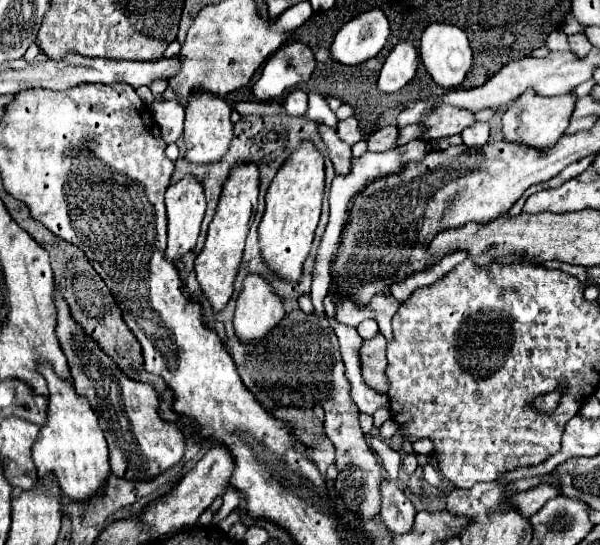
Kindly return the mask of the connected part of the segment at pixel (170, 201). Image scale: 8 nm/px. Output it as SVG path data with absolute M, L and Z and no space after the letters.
M183 177L181 181L169 185L165 191L169 241L167 253L169 261L181 259L185 253L193 251L199 227L205 215L205 195L203 187L193 177Z

